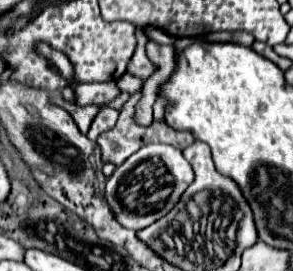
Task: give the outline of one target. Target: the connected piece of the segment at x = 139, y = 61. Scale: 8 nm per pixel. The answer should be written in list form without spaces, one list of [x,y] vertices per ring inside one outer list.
[[[137,28],[137,50],[135,50],[135,54],[129,62],[129,68],[127,68],[127,72],[131,76],[137,76],[143,82],[153,74],[153,68],[157,68],[145,54],[145,42],[147,42],[147,36],[143,36],[143,32]]]

